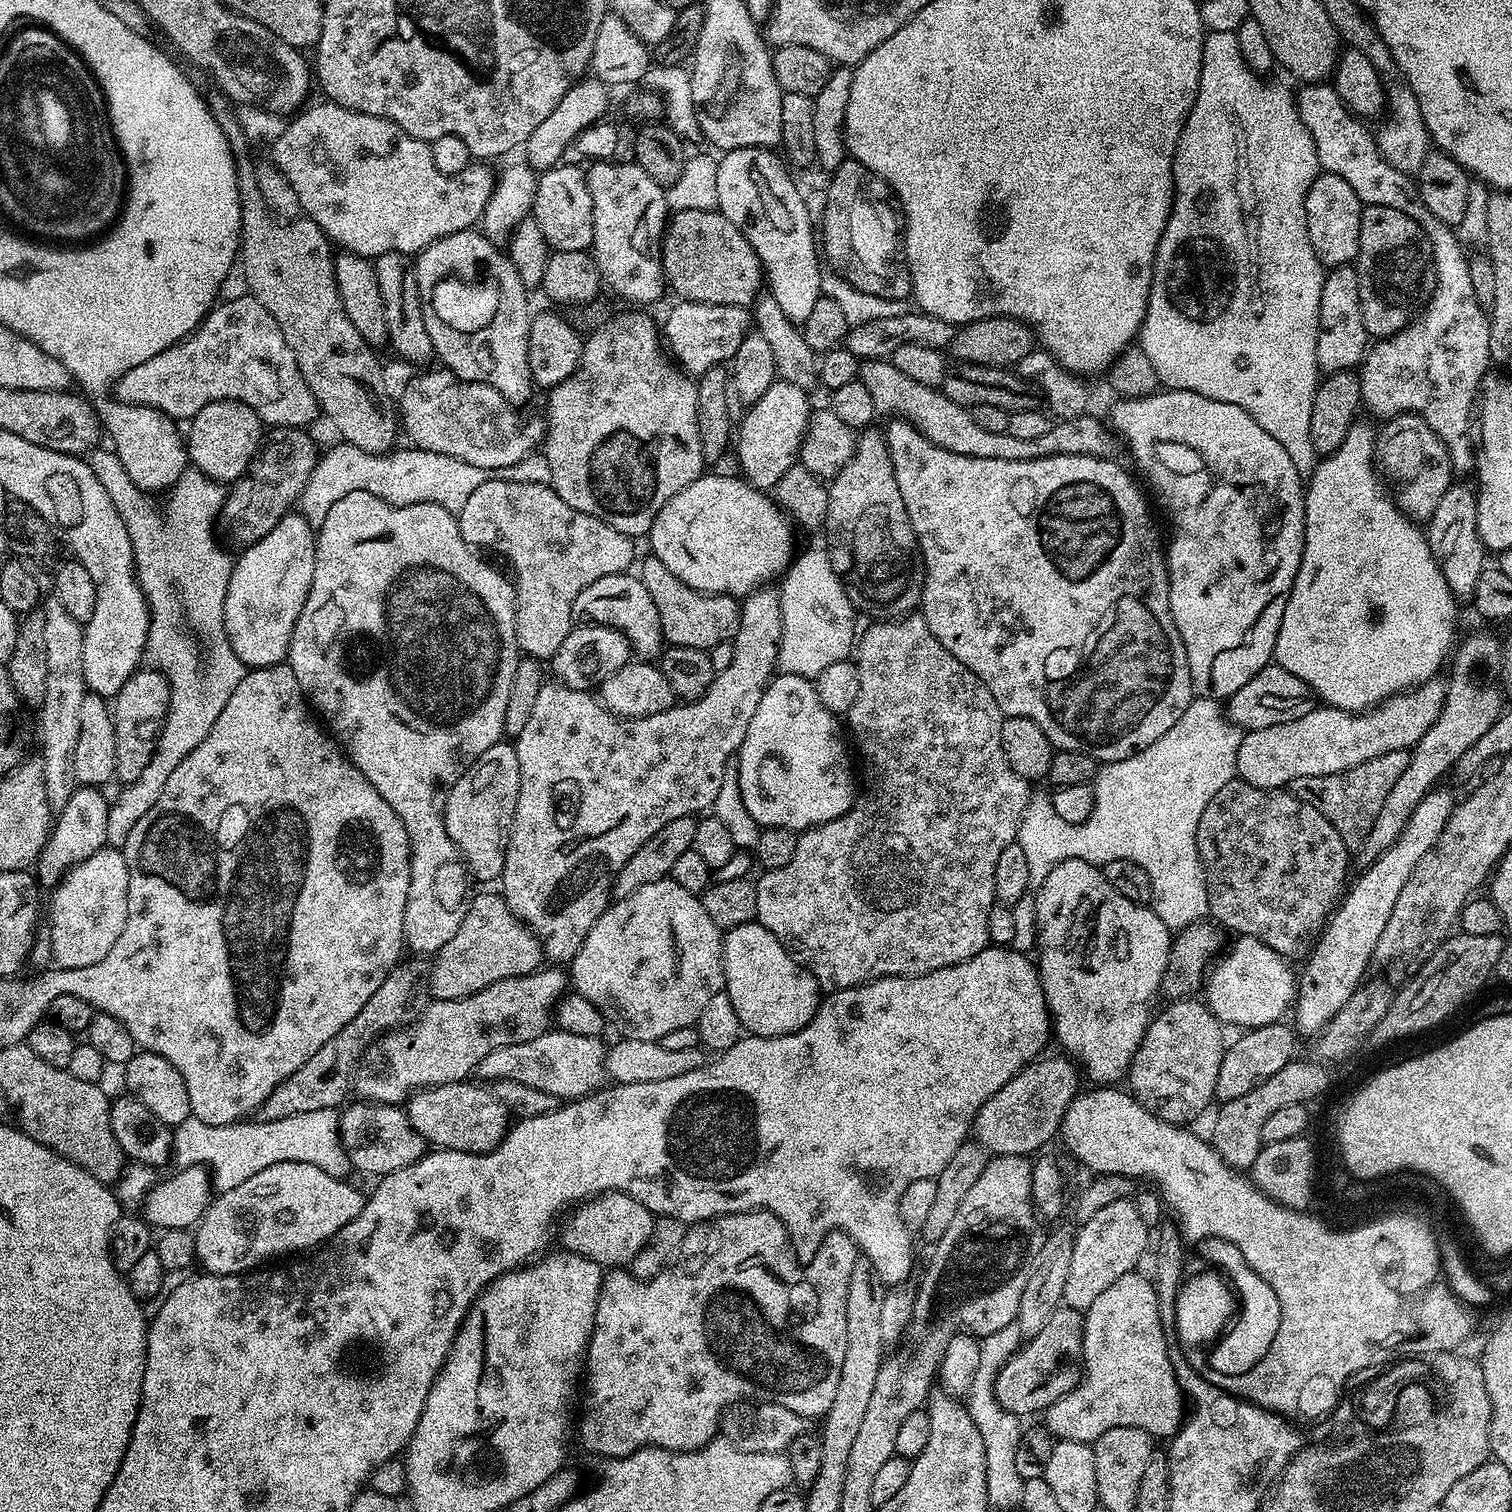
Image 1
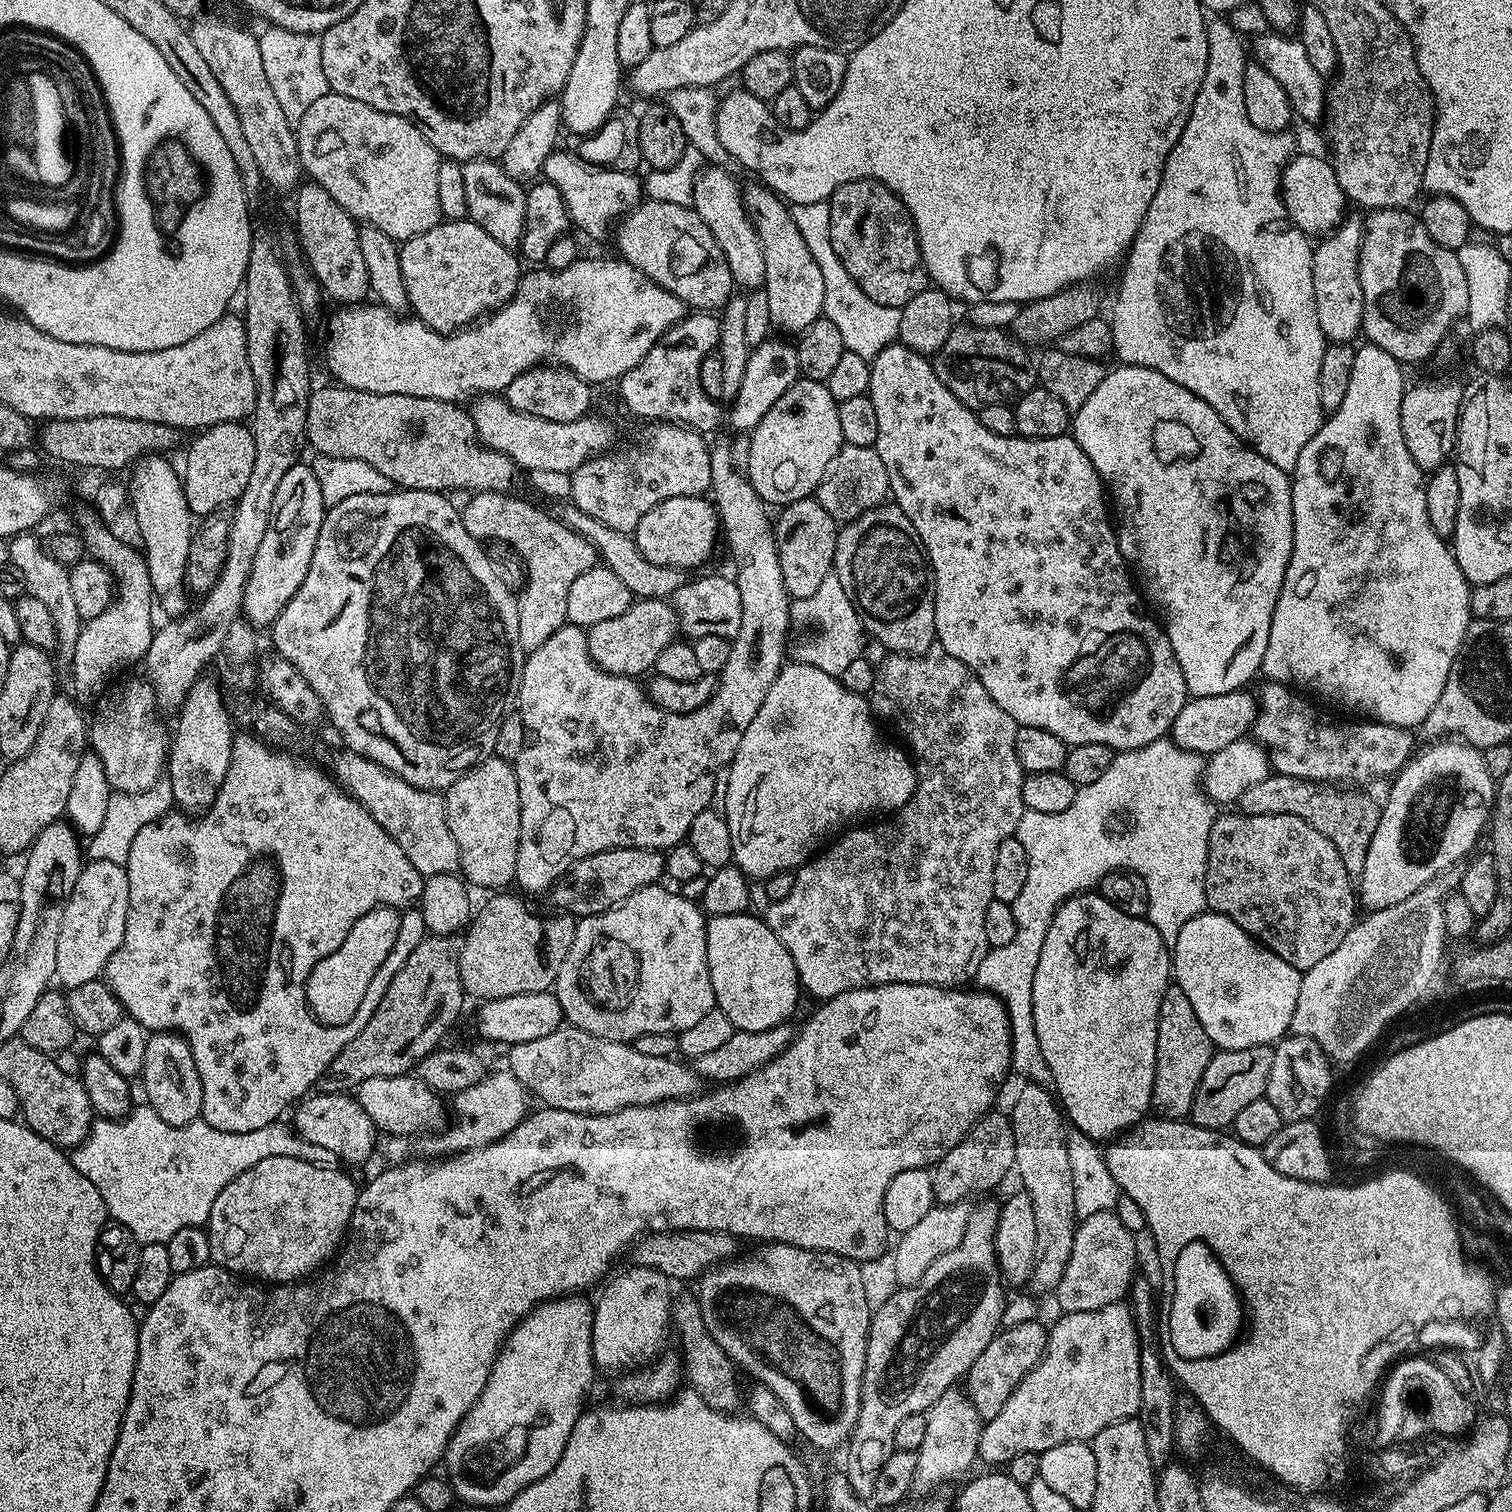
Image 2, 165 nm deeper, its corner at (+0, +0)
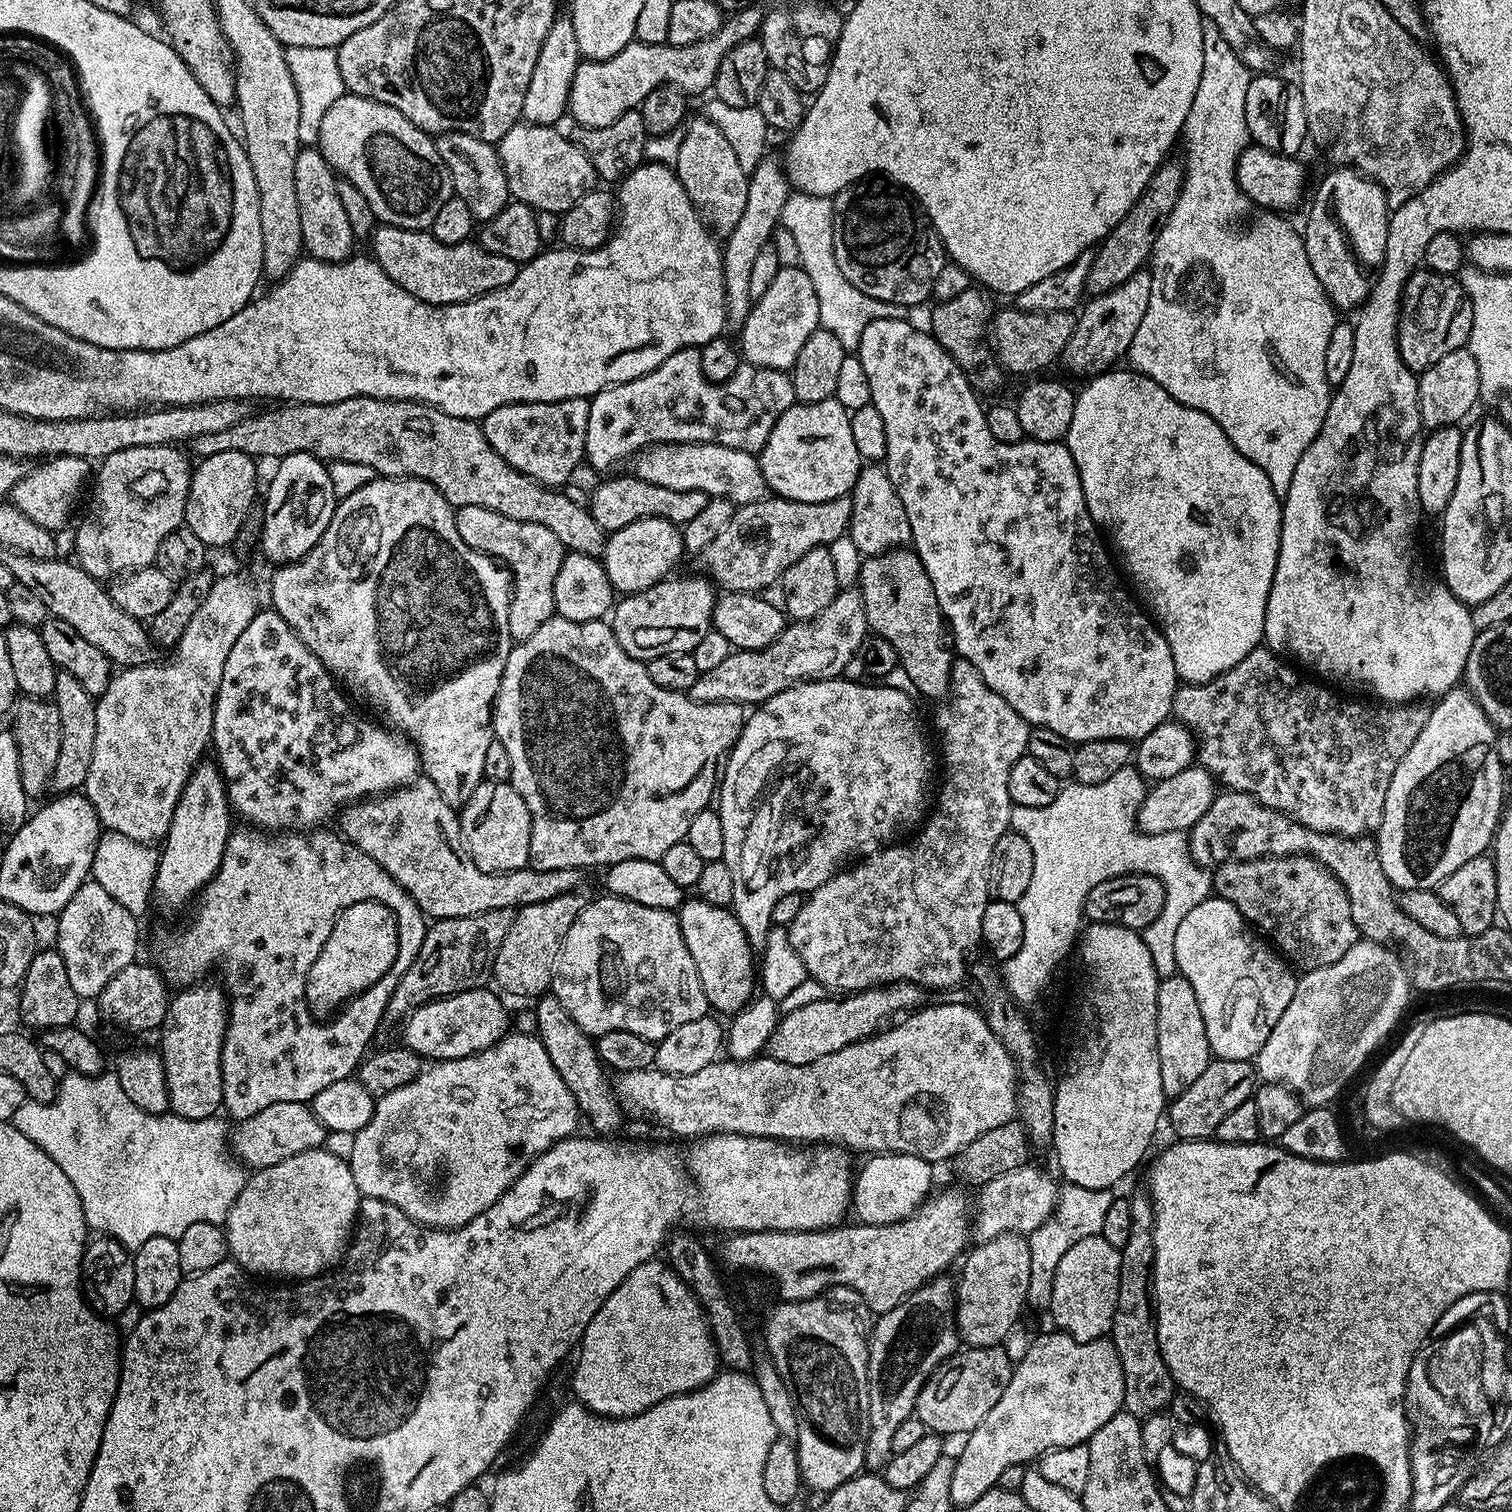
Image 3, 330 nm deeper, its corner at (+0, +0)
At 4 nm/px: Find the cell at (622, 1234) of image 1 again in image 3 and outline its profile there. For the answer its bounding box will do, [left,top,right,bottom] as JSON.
[724,1188,970,1314]

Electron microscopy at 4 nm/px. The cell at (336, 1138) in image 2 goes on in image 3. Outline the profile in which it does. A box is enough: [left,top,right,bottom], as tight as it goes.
[230,1102,326,1170]

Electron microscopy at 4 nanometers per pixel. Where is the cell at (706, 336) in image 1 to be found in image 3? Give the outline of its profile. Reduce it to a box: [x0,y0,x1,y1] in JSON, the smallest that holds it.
[586,348,797,472]

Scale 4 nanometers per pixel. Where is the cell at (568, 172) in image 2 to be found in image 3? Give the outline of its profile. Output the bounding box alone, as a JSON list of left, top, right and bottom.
[498,122,598,214]

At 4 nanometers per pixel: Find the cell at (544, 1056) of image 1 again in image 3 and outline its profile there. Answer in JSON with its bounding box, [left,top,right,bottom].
[614,1004,1018,1162]

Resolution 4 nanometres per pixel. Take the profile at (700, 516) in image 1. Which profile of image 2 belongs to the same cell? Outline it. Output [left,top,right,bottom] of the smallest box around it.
[634,496,721,570]

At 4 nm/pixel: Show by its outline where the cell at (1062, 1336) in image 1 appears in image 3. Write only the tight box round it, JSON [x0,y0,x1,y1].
[914,1346,1014,1438]

